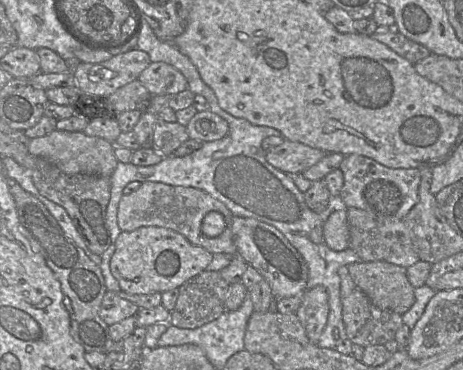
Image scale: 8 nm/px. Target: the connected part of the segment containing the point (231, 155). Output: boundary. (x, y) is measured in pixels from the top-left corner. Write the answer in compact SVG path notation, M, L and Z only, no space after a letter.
M143 19L138 35L137 49L146 52L151 63L164 62L180 71L188 82L188 89L194 94L205 97L209 104L209 110L223 118L228 123L229 130L224 138L205 142L200 149L183 157L167 156L159 163L150 166L117 163L110 177L110 200L106 213L107 225L110 229L110 245L101 255L100 263L107 290L116 293L121 290L110 270L110 260L115 251L115 241L122 232L118 226L117 212L125 186L133 181L153 181L172 186L197 188L222 201L236 217L253 218L274 226L296 248L308 265L307 289L321 285L326 288L329 296L329 315L317 345L322 348L335 349L337 341L334 338L333 330L338 329L339 339L347 336L342 317L341 278L338 270L351 263L363 262L351 248L348 247L341 251L332 250L323 238L323 226L326 220L336 209L346 210L345 204L340 197L332 197L322 212L311 210L305 202L304 193L295 185L293 176L276 169L266 160L266 151L262 148L263 140L268 136L280 137L282 136L281 132L272 127L253 125L246 119L236 118L224 111L219 106L213 90L204 83L190 59L183 55L172 41L158 38L145 19Z

